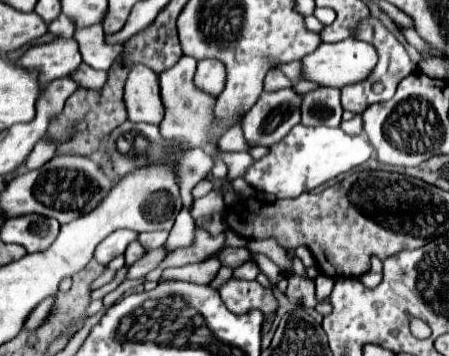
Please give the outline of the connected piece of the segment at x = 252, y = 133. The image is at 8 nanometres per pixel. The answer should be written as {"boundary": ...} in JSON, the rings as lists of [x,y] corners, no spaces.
{"boundary":[[[293,88],[263,92],[259,102],[243,118],[243,132],[247,142],[251,142],[251,146],[271,146],[279,142],[295,124],[301,122],[301,102],[303,96],[295,94]]]}

